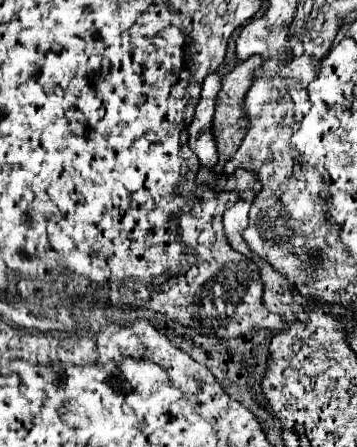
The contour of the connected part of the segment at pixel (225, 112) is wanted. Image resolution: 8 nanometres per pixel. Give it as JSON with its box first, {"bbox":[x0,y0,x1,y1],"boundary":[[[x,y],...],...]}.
{"bbox":[213,56,261,172],"boundary":[[[251,56],[247,60],[243,60],[241,64],[237,64],[225,78],[223,78],[223,90],[219,94],[219,102],[217,102],[217,112],[215,112],[215,120],[213,120],[213,130],[215,130],[215,136],[217,136],[217,142],[219,142],[219,162],[215,164],[215,172],[223,172],[223,166],[225,162],[229,160],[229,156],[233,152],[237,152],[237,146],[241,144],[243,136],[247,134],[247,128],[249,128],[249,118],[243,110],[243,98],[247,94],[247,90],[251,88],[251,82],[253,82],[253,76],[255,72],[261,68],[261,58],[259,56]]]}

